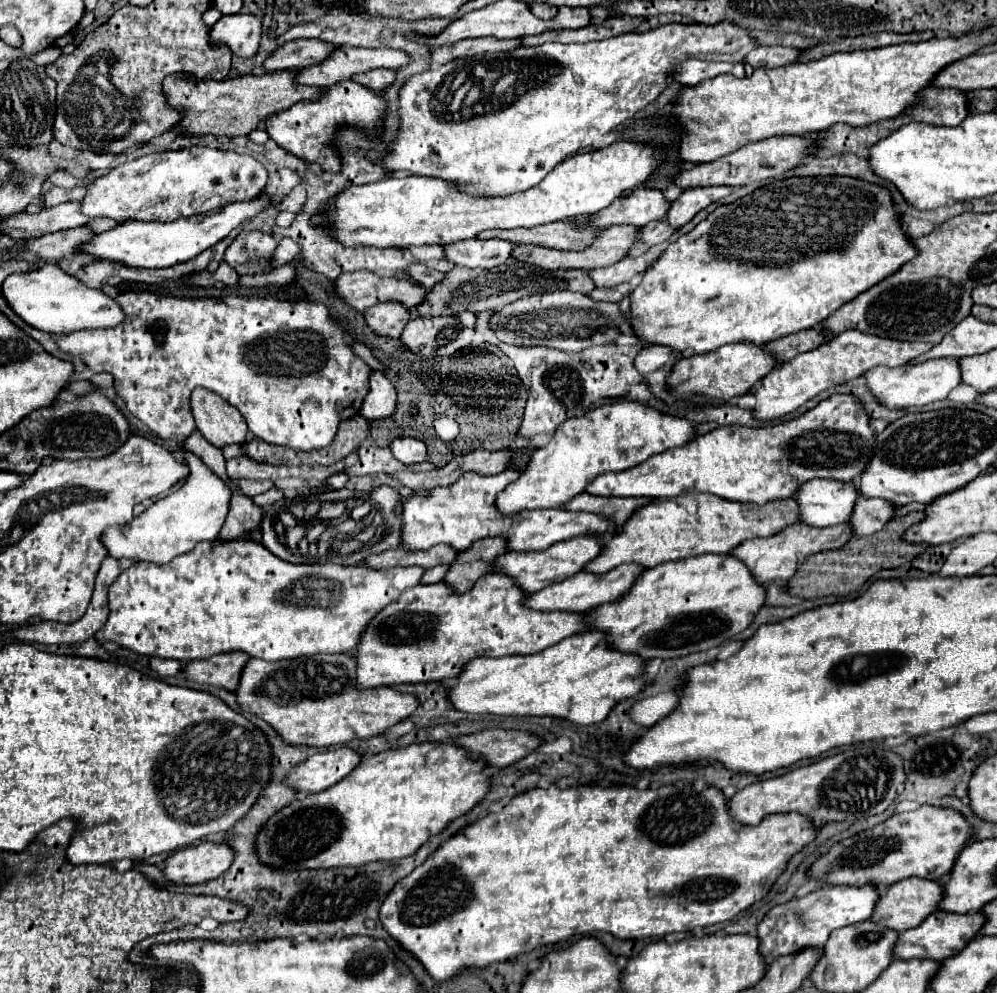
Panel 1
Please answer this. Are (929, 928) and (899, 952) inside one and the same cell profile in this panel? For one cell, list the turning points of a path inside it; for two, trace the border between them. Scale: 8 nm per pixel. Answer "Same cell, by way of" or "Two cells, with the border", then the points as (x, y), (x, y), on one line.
Same cell, by way of (900, 945)

